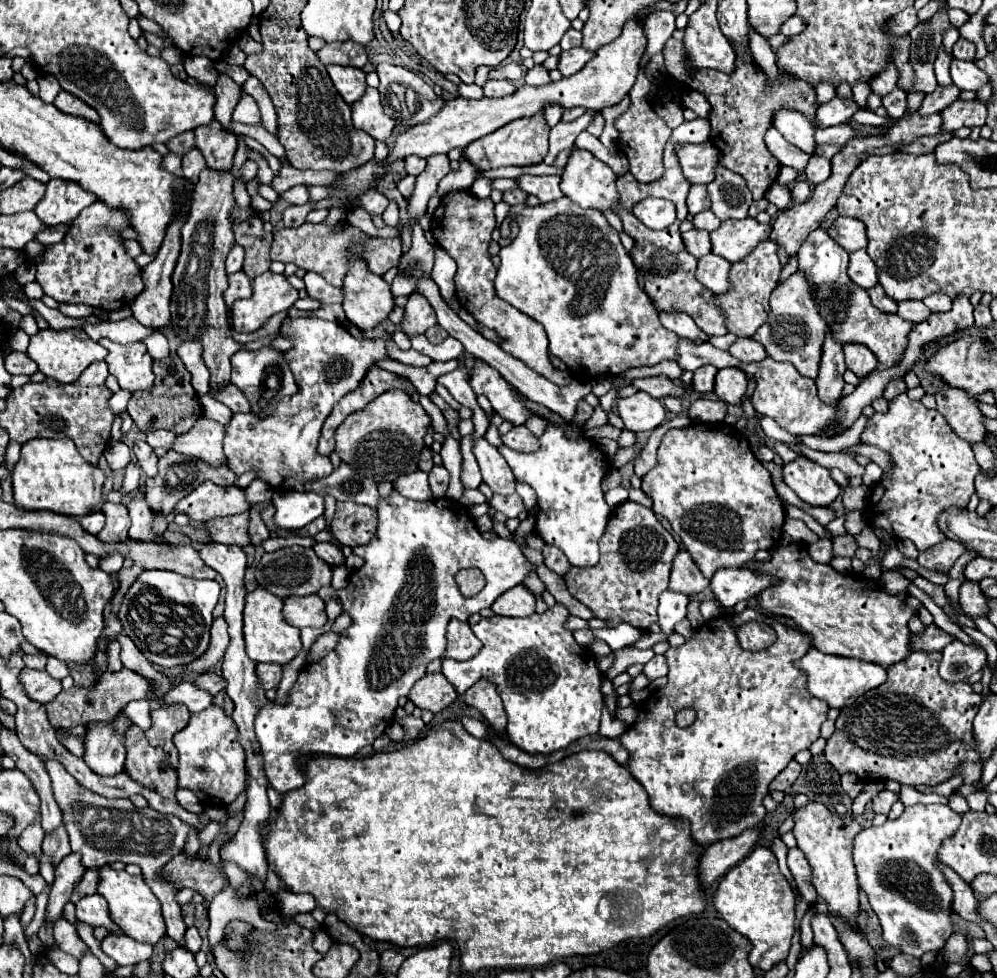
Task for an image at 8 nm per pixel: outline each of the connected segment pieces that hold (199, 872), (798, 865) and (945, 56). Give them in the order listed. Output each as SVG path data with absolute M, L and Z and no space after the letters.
M175 855L161 871L159 875L173 883L177 889L193 889L199 895L203 895L205 905L211 903L211 899L221 893L221 889L227 885L225 873L215 867L211 861L191 859L187 855Z
M797 847L787 851L787 865L789 865L789 871L791 871L803 899L809 905L813 905L817 901L817 893L815 893L815 889L813 889L813 885L809 881L809 863L807 863L805 855Z
M941 45L939 51L937 51L937 59L935 59L935 75L937 75L939 85L949 85L949 83L951 83L951 77L949 77L951 59L953 59L953 55L949 55L949 53L945 51L945 47Z

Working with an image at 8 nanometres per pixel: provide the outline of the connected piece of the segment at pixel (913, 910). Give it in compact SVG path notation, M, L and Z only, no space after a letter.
M911 805L895 821L885 821L881 827L867 827L853 839L853 863L857 867L859 887L867 893L869 905L881 921L883 939L897 951L921 957L929 951L941 951L953 933L953 891L937 867L937 851L941 843L957 833L961 815L949 805Z

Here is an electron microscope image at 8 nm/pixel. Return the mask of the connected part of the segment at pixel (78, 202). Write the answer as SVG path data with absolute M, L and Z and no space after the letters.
M49 181L45 199L33 209L41 221L47 225L59 225L73 221L85 207L95 203L91 193L85 193L79 185L69 185L69 181Z

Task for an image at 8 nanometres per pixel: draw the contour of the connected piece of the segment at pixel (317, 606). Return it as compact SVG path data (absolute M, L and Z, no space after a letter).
M309 595L309 597L287 597L283 615L289 625L303 629L303 627L325 627L327 613L323 603L323 615L321 615L321 597Z

